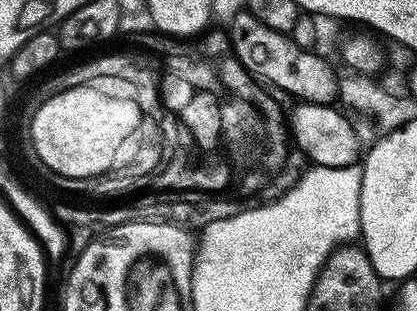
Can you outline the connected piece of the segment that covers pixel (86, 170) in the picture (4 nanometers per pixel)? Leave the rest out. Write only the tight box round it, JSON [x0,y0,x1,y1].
[30,86,142,179]

